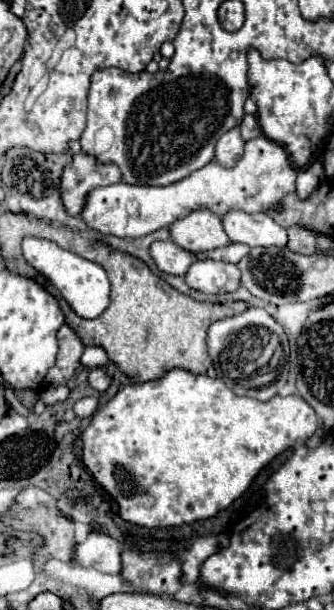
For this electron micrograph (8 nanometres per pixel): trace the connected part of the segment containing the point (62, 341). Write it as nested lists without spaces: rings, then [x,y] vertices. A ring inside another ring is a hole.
[[[68,325],[60,327],[58,345],[60,345],[60,351],[58,351],[56,365],[48,371],[48,377],[46,377],[46,383],[50,387],[58,387],[66,383],[74,375],[74,371],[80,367],[80,357],[84,353],[82,341]]]

